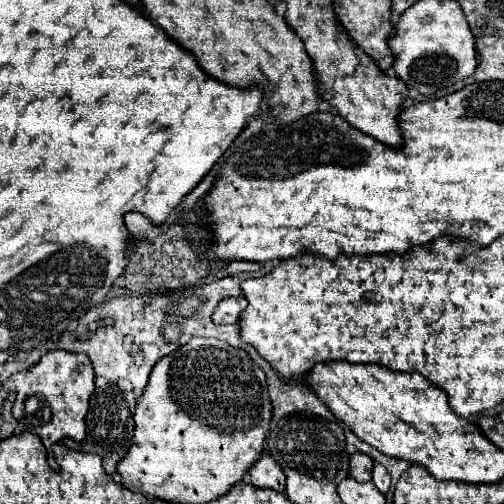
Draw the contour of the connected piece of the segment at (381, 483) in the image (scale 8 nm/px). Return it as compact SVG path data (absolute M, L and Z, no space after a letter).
M374 464L374 468L372 468L372 482L376 484L376 488L382 492L382 494L386 494L388 490L390 490L390 474L388 474L388 470L382 466L382 464Z

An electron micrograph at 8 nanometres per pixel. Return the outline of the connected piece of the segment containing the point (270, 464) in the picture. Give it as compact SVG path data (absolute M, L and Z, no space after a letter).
M262 456L250 468L250 480L258 488L272 488L276 492L284 492L284 486L286 486L286 476L284 476L280 464L276 464L276 460L272 460L272 456Z

